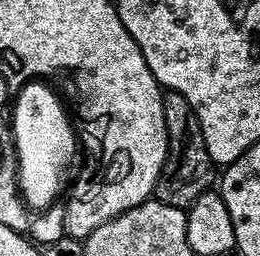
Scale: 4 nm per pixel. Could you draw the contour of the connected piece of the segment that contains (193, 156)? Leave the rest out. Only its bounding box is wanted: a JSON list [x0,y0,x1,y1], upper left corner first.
[154,91,214,209]

